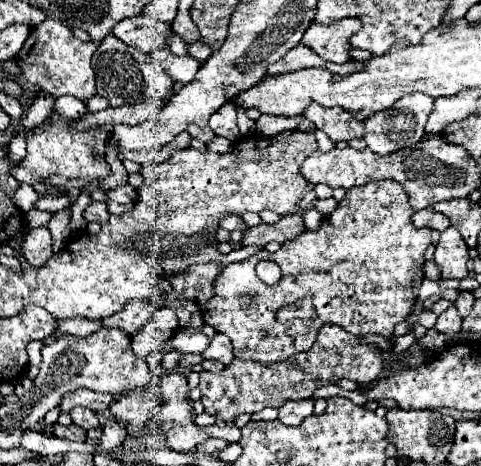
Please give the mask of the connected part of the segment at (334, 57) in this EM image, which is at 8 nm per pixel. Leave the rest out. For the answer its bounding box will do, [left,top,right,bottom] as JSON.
[302,18,362,64]

